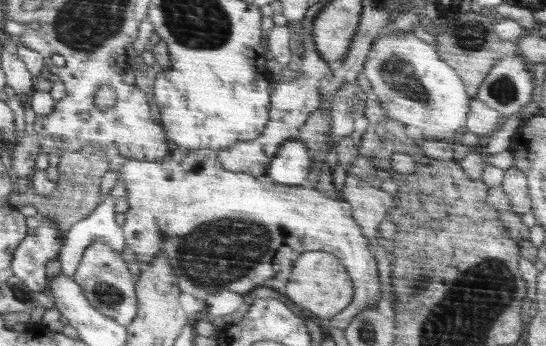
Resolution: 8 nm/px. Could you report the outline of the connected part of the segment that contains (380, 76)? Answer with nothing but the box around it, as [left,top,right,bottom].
[362,33,472,143]

